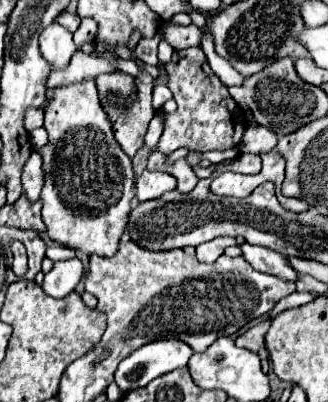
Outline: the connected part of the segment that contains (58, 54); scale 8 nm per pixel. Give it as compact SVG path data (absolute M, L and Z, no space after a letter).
M52 22L40 34L40 52L54 70L64 70L70 64L74 50L76 46L72 42L72 34L58 22Z

